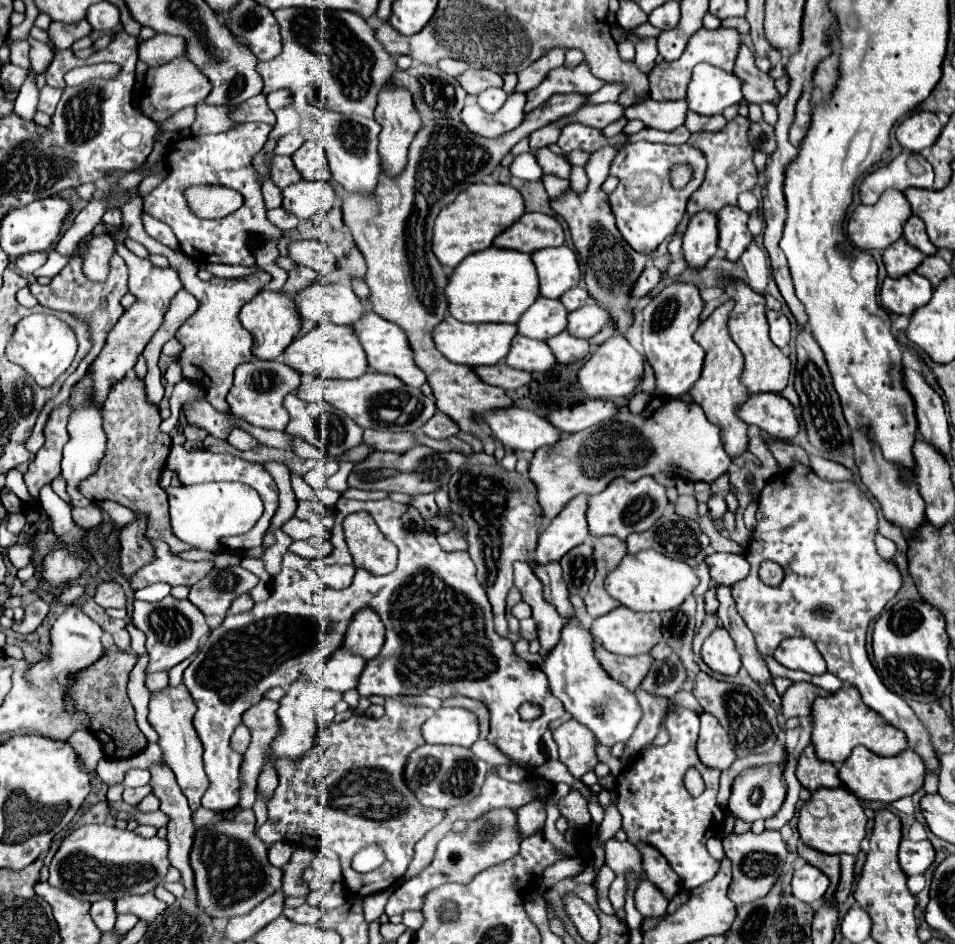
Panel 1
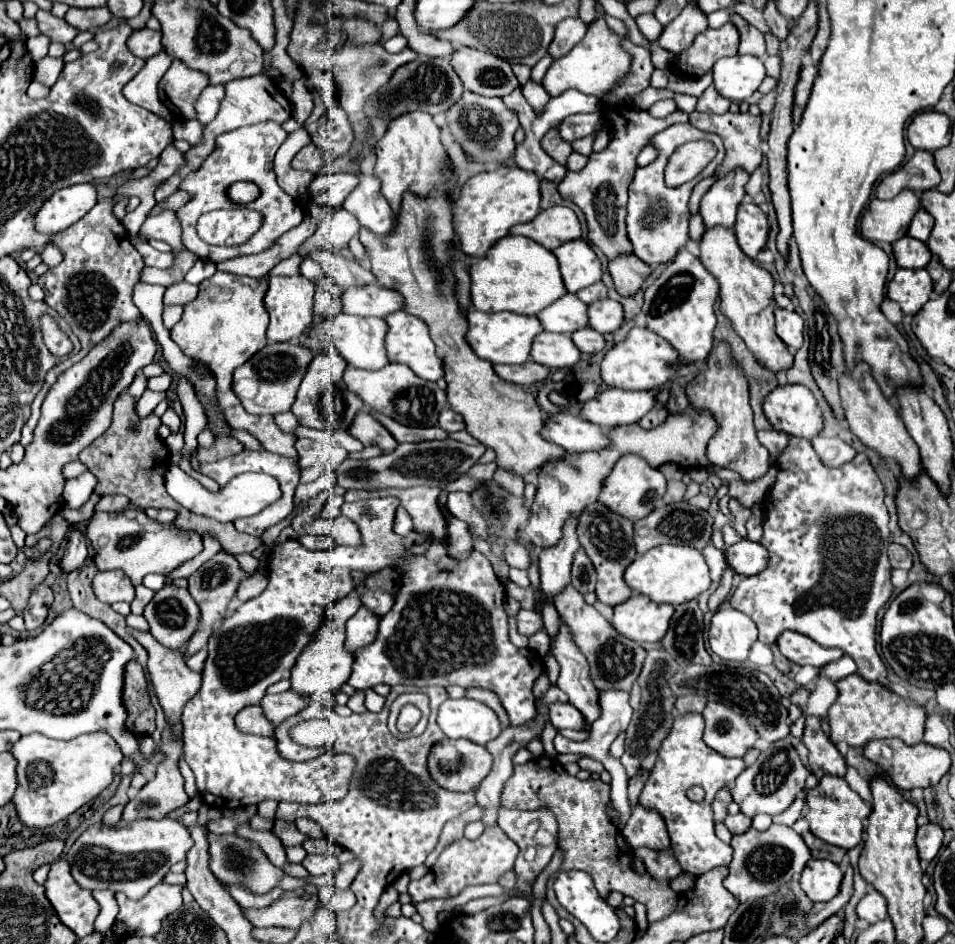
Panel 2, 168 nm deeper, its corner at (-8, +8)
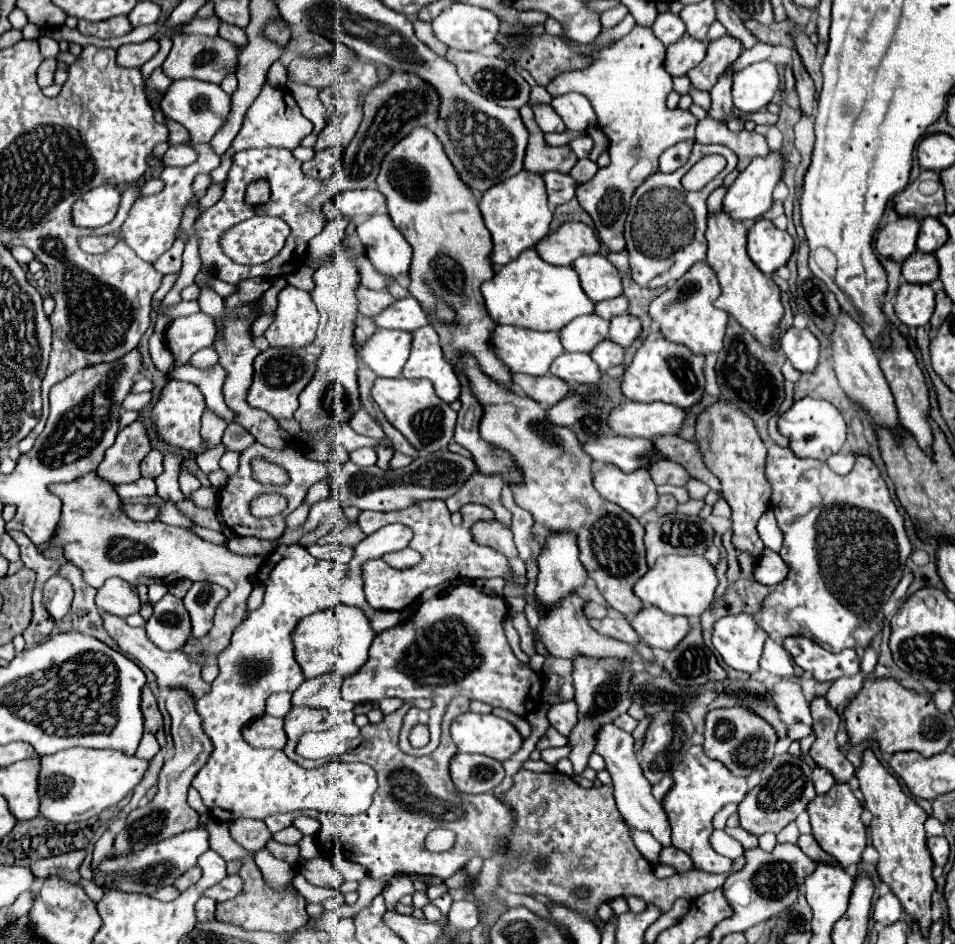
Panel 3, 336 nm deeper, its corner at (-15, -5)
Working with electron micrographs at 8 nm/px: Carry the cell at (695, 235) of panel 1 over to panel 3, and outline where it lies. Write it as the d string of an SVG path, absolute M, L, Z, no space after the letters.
M780 153L754 159L728 187L722 199L722 211L736 221L750 221L760 217L772 205L772 191L782 177Z

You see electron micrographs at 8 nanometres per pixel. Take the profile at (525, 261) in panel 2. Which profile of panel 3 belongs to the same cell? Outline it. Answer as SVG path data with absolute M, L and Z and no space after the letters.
M526 249L516 261L500 267L494 277L482 285L482 297L490 317L498 325L534 331L560 331L574 317L594 311L594 303L584 295L576 271L542 261L534 249Z

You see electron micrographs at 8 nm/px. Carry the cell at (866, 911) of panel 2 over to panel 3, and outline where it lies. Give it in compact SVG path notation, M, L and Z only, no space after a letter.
M886 893L876 901L872 909L872 919L878 925L892 925L902 919L902 905L894 897L894 893Z

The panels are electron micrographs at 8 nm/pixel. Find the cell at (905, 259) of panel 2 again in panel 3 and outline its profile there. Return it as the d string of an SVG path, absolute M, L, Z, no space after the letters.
M914 251L904 263L902 263L902 275L908 283L920 283L930 285L938 279L938 261L934 255L926 255L920 251Z

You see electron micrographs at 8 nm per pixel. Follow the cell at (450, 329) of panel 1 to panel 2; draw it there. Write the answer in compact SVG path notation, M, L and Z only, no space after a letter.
M473 310L467 314L467 322L469 322L467 332L469 346L475 350L477 356L493 364L525 364L529 360L533 338L543 332L543 326L537 320L537 316L517 316L513 312L489 314Z

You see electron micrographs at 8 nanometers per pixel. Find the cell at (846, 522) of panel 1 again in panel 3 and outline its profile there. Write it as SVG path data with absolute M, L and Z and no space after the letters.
M768 445L766 477L772 483L772 497L770 497L772 511L774 511L776 521L778 521L778 527L780 527L780 531L784 535L784 543L782 543L782 549L780 549L780 557L788 565L788 577L782 583L778 583L772 589L772 593L764 599L762 609L760 609L758 617L756 617L758 625L768 633L770 639L808 637L808 639L816 641L818 645L822 645L822 647L826 647L828 651L834 651L834 653L840 653L842 649L868 649L872 645L872 641L876 639L876 635L880 633L880 623L884 619L884 605L890 599L892 591L896 589L896 585L898 585L898 581L900 581L900 577L902 577L902 573L906 569L906 559L908 559L908 555L912 551L910 541L908 541L906 531L904 531L904 519L898 513L896 505L892 503L892 497L888 493L886 481L882 479L880 471L876 469L876 465L868 457L864 457L864 455L858 455L856 457L856 465L854 465L854 469L848 475L838 475L824 461L800 459L800 457L796 457L792 453L792 449L784 449L784 447L778 447L778 445Z

